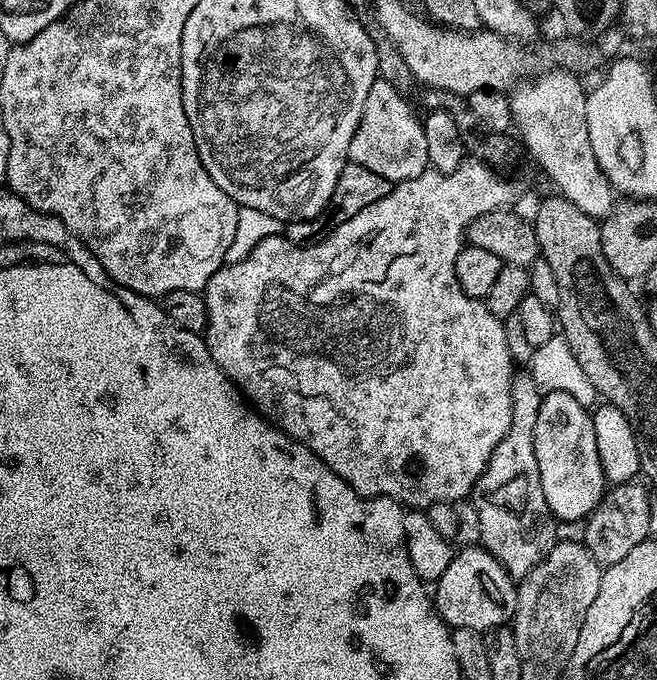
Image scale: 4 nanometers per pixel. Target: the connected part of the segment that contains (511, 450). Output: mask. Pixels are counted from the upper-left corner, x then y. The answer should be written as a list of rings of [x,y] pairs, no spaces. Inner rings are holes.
[[[531,374],[512,377],[512,413],[506,438],[494,446],[486,470],[478,478],[470,497],[478,510],[480,544],[513,578],[523,578],[542,562],[542,558],[558,542],[558,521],[546,506],[542,494],[542,478],[538,474],[538,458],[534,458],[534,426],[538,423],[540,387]]]

